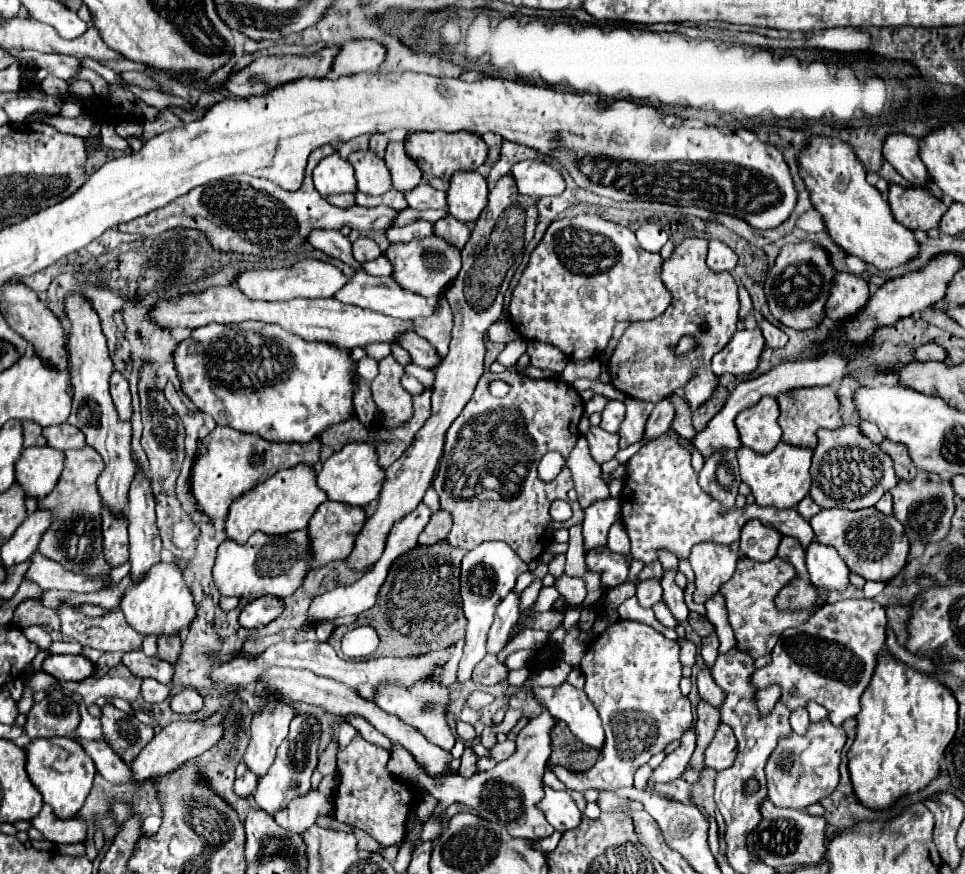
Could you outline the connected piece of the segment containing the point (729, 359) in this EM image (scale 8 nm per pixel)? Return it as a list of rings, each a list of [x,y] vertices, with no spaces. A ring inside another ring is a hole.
[[[758,327],[736,331],[734,337],[730,339],[728,347],[724,347],[712,359],[712,371],[716,375],[752,373],[758,367],[762,351],[764,351],[764,337]]]

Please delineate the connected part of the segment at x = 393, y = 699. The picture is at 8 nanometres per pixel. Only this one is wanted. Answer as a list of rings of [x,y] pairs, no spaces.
[[[432,675],[420,679],[418,683],[414,683],[412,687],[402,687],[396,683],[380,683],[374,687],[374,703],[390,713],[396,715],[404,725],[420,731],[430,743],[442,747],[442,749],[452,749],[456,743],[456,737],[448,725],[448,705],[450,705],[450,693],[448,687],[438,683]]]

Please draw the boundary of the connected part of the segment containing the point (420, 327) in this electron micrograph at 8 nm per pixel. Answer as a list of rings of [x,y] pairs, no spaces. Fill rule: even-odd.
[[[440,297],[440,311],[436,311],[436,315],[430,315],[428,319],[414,319],[412,323],[416,323],[416,333],[428,339],[432,347],[436,347],[440,357],[448,353],[450,331],[452,331],[452,311],[446,297]]]

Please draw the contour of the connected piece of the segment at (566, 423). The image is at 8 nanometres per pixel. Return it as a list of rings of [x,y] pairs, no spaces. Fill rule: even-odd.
[[[486,371],[478,387],[472,395],[472,399],[466,403],[462,413],[454,419],[446,433],[446,445],[444,445],[444,455],[434,479],[434,489],[440,495],[440,507],[446,511],[452,511],[454,525],[448,535],[448,541],[454,547],[466,547],[474,549],[476,545],[484,541],[506,541],[524,563],[530,563],[538,559],[542,551],[552,541],[552,533],[560,527],[570,529],[572,525],[582,525],[584,521],[584,511],[578,503],[568,499],[568,491],[572,489],[572,477],[568,473],[568,467],[562,467],[560,475],[544,483],[538,479],[536,465],[540,463],[540,457],[546,455],[548,451],[558,451],[562,457],[568,457],[572,451],[580,431],[578,431],[578,421],[584,413],[584,403],[578,395],[576,389],[572,389],[564,381],[554,381],[554,379],[528,379],[528,377],[518,377],[514,371],[504,371],[504,373],[492,373]],[[494,379],[504,379],[510,385],[510,393],[502,399],[494,399],[488,391],[490,381]],[[552,501],[566,501],[570,503],[574,517],[556,523],[550,517],[550,505]]]

